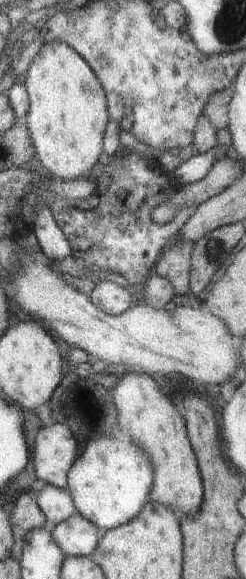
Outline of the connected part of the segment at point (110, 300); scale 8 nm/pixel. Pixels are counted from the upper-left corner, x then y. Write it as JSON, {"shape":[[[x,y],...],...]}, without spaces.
{"shape":[[[115,279],[95,284],[90,300],[102,312],[115,316],[128,310],[137,298],[132,290],[123,288]]]}

